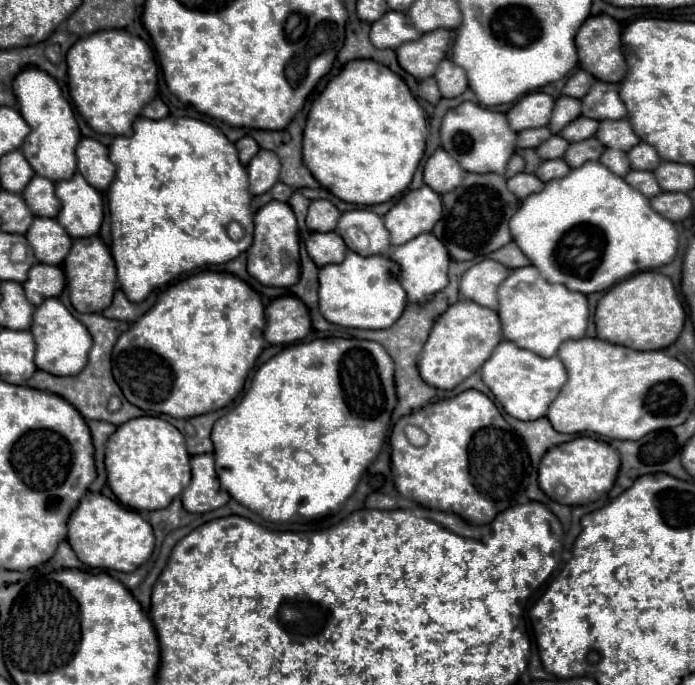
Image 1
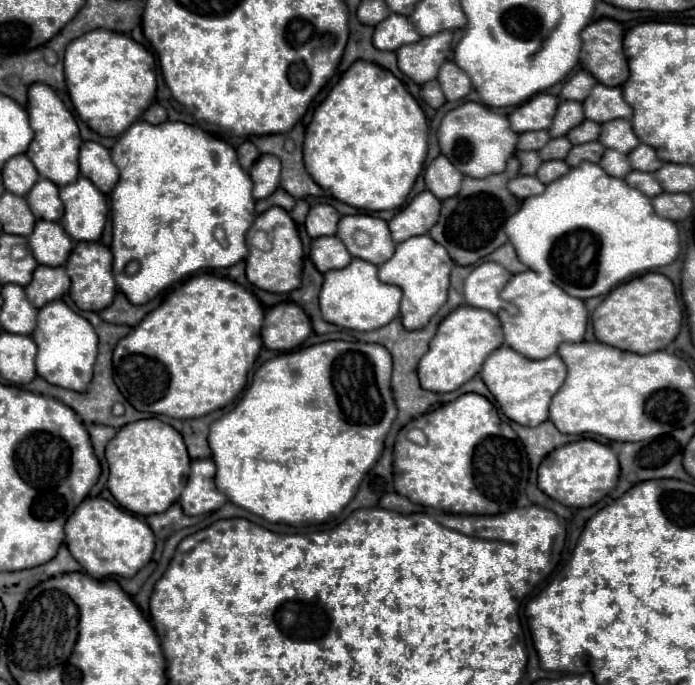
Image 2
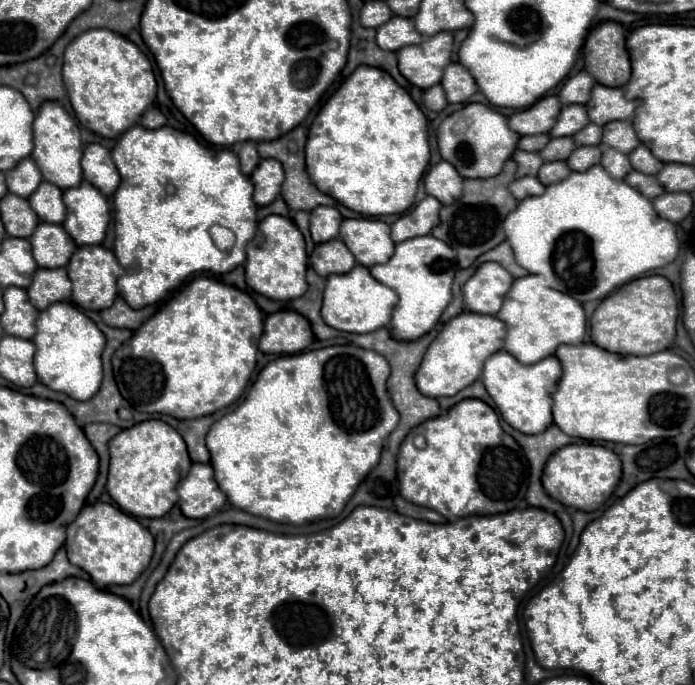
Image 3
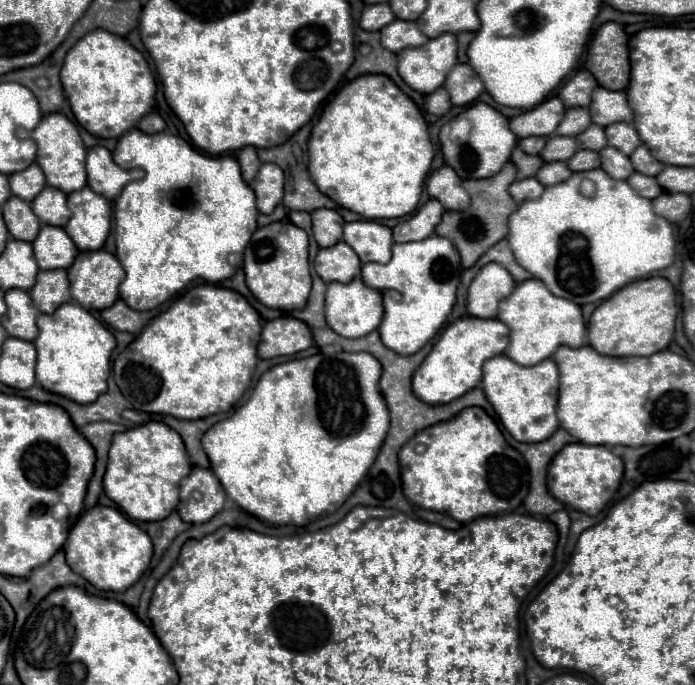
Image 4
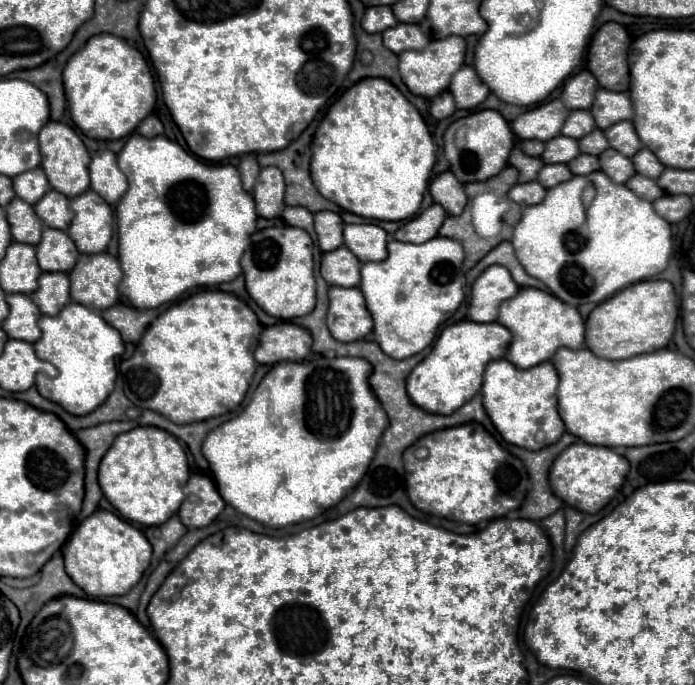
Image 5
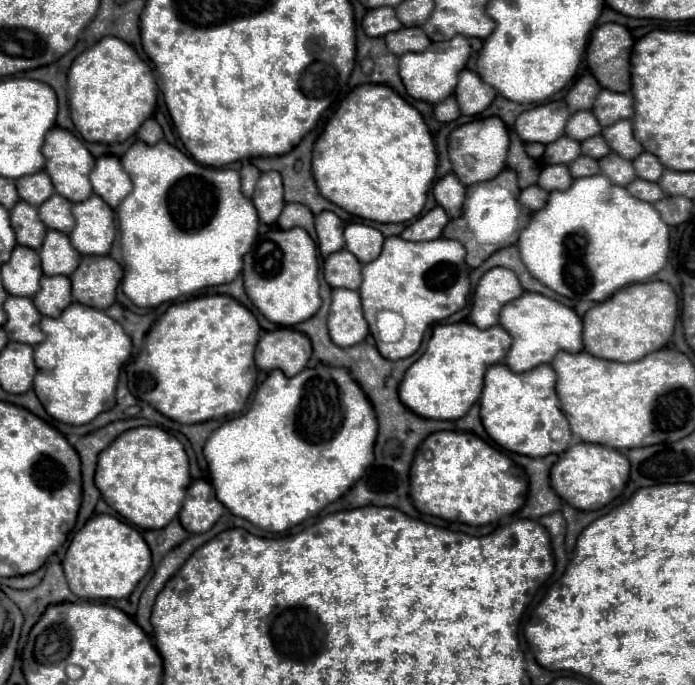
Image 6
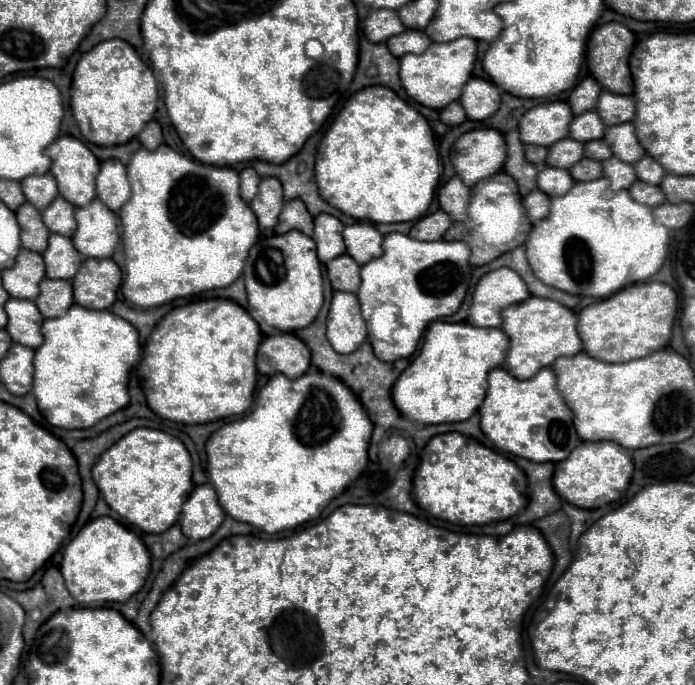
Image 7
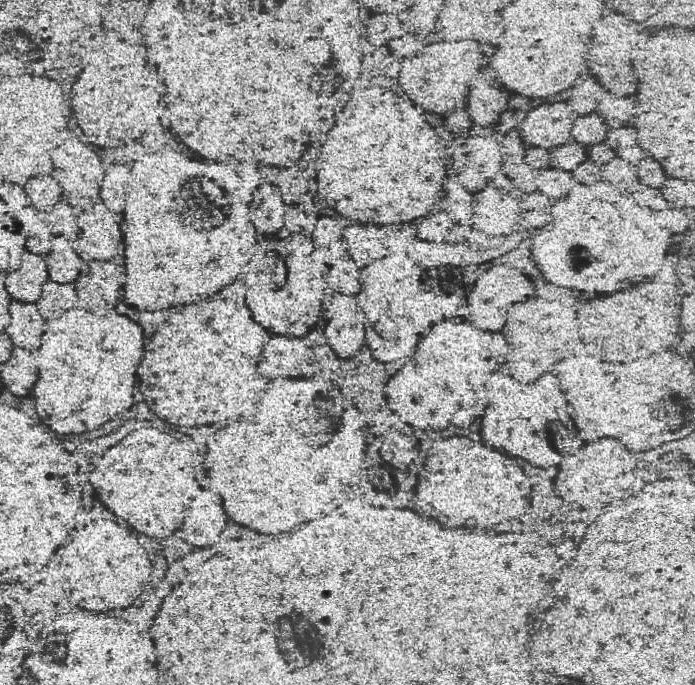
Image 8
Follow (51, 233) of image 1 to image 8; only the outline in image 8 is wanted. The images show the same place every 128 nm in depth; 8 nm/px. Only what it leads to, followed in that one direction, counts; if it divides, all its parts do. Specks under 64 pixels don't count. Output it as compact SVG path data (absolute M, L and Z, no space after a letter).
M52 236L52 250L46 256L50 278L56 282L72 284L84 266L84 262L76 256L74 246L62 236Z

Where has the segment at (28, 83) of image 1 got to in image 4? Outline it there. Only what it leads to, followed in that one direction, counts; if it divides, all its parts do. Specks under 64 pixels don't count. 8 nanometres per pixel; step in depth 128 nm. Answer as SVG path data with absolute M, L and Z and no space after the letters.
M60 112L46 114L42 122L32 132L36 144L38 144L38 164L46 176L46 182L54 188L60 188L62 192L70 194L86 186L86 148L80 140L78 128Z

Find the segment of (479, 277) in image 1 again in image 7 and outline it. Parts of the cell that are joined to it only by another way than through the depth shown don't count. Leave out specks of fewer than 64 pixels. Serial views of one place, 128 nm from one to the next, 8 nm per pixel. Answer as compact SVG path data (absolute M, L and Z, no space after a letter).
M512 268L492 270L492 272L484 274L474 288L468 322L472 326L494 326L494 328L500 328L500 324L502 324L502 310L508 304L518 304L518 302L524 302L526 298L530 298L530 292L526 288L524 280Z

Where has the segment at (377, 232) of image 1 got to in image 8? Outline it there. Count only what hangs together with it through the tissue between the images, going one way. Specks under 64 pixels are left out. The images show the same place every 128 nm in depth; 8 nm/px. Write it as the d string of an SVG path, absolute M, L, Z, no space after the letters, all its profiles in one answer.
M348 224L341 229L348 246L348 256L356 264L364 266L384 256L386 248L382 244L380 232L373 225Z

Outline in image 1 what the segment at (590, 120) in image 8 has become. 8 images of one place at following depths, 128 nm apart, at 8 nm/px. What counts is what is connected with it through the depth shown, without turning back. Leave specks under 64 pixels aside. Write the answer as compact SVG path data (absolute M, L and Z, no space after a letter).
M560 96L556 100L556 106L554 106L554 112L552 112L550 130L554 134L558 134L566 124L576 120L578 116L580 116L580 100L570 98L570 96Z

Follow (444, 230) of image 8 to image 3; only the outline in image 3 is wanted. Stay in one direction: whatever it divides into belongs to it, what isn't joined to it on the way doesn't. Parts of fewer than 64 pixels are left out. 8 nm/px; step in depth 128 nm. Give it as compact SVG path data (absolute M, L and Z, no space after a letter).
M426 196L418 206L392 224L392 240L404 242L408 238L430 234L430 230L438 224L438 212L440 202L434 196Z

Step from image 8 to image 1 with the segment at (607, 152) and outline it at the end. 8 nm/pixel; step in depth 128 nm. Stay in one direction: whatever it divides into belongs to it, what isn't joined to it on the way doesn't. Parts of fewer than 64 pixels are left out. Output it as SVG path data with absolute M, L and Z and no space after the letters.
M584 116L576 118L572 124L568 124L560 136L564 136L568 142L580 142L580 140L586 140L586 138L592 138L598 130L598 120L588 120Z

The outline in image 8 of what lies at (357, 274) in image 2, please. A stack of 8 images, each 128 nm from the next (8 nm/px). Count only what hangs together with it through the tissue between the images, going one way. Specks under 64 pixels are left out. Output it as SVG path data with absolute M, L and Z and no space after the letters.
M338 294L328 310L326 338L338 356L354 356L366 342L366 314L358 300L348 294Z

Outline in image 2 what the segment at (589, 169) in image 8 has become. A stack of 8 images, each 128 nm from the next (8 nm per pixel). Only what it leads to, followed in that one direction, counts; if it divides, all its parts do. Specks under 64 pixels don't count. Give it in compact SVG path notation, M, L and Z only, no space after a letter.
M588 142L588 144L578 144L570 150L566 156L566 164L570 168L580 166L580 162L598 162L604 154L604 146L600 142Z

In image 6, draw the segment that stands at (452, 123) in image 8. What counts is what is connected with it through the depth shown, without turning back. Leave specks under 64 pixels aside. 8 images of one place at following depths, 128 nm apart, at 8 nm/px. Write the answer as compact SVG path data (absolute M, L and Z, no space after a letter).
M450 96L448 100L436 104L436 106L434 106L434 116L436 116L438 122L444 122L444 124L456 120L456 118L460 116L460 108L458 108L458 104L456 104L456 98Z

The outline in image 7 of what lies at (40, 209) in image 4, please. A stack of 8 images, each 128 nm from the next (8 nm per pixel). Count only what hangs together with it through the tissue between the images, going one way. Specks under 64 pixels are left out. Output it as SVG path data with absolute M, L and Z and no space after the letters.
M58 196L44 212L42 212L44 224L48 226L50 232L62 234L62 236L72 236L76 232L76 220L74 220L74 206L66 202L62 196Z

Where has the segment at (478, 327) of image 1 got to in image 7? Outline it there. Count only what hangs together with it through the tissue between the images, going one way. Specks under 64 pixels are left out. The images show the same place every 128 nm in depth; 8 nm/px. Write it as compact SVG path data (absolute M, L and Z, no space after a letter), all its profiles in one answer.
M464 322L430 324L420 354L398 376L392 386L392 400L400 414L420 424L464 422L482 404L488 388L488 372L498 368L508 352L508 336L500 328L476 328Z

